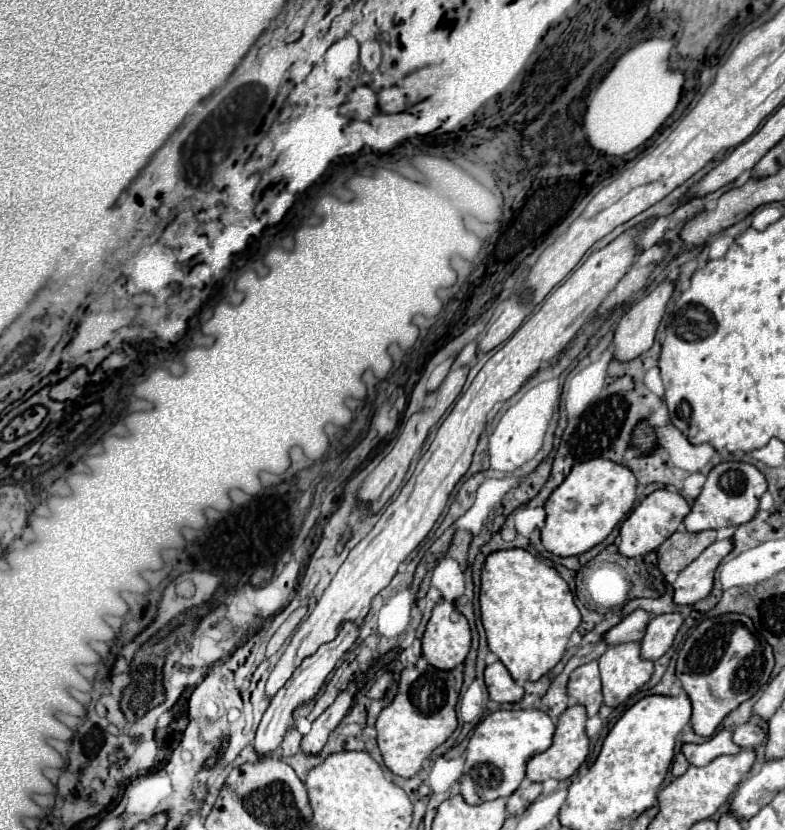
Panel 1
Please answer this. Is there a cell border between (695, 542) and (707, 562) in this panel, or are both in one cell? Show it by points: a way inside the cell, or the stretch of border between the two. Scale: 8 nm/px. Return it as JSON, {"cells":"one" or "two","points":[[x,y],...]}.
{"cells":"two","points":[[678,574],[682,569],[688,567],[694,559],[697,559],[712,543],[718,540]]}

